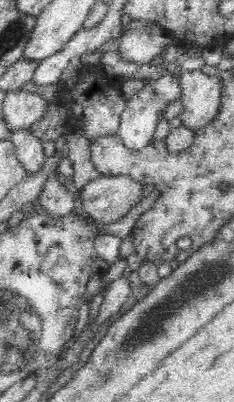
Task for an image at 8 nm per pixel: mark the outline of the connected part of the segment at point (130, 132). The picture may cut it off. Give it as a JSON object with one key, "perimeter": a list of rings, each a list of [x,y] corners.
{"perimeter":[[[168,67],[162,77],[146,81],[144,87],[130,96],[127,108],[122,114],[118,138],[128,150],[140,150],[153,141],[153,135],[160,120],[164,118],[164,110],[169,102],[178,99],[180,96],[179,79],[171,74],[171,67]]]}

